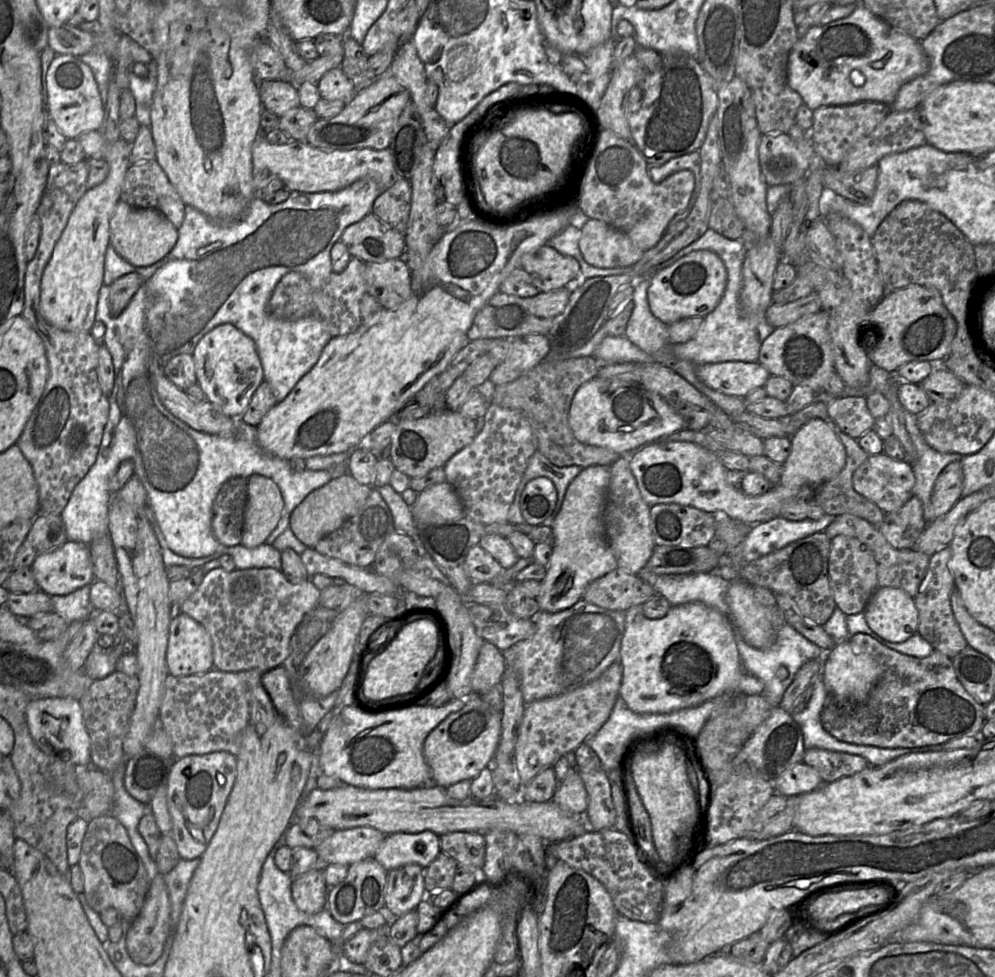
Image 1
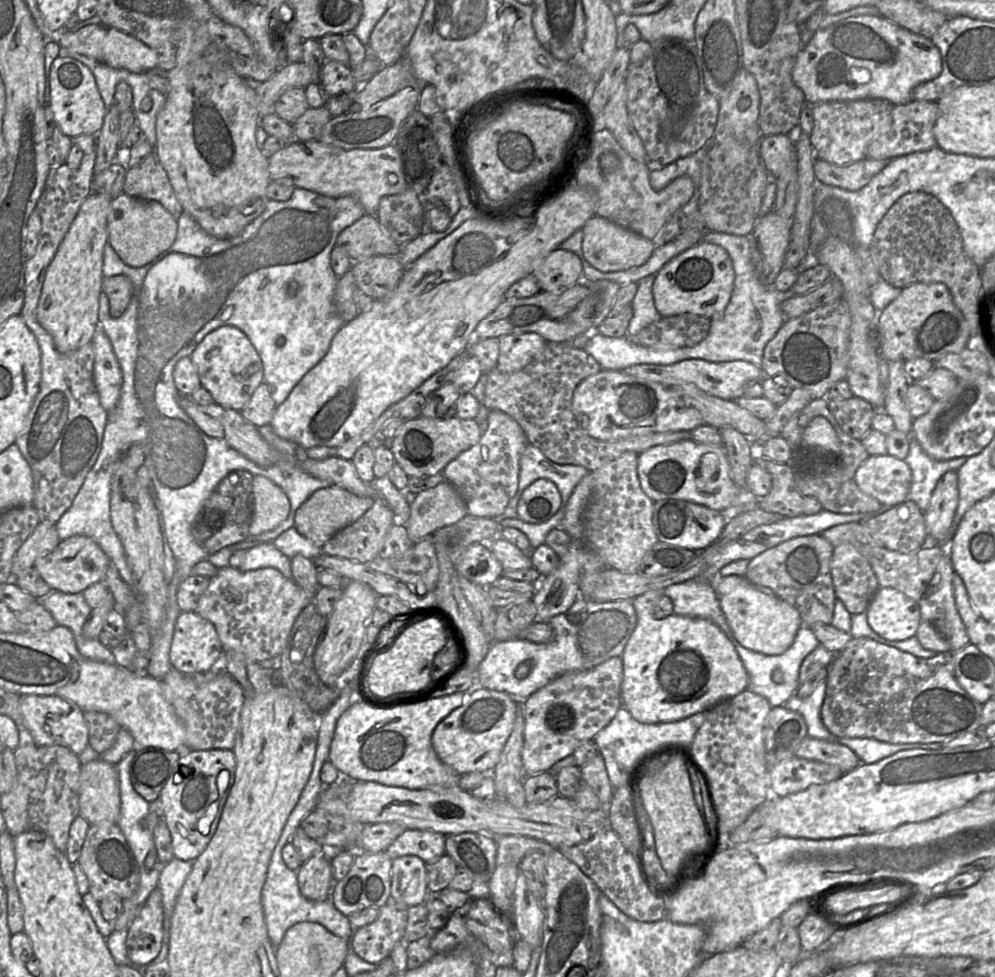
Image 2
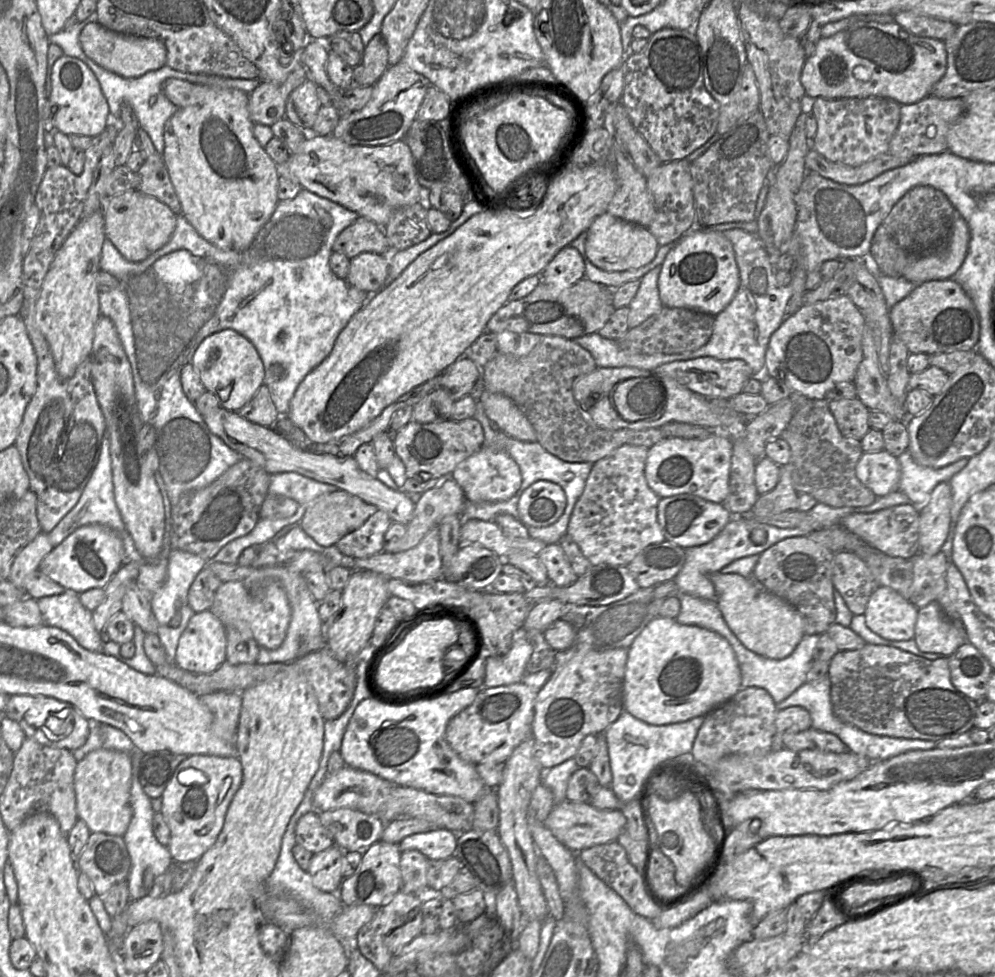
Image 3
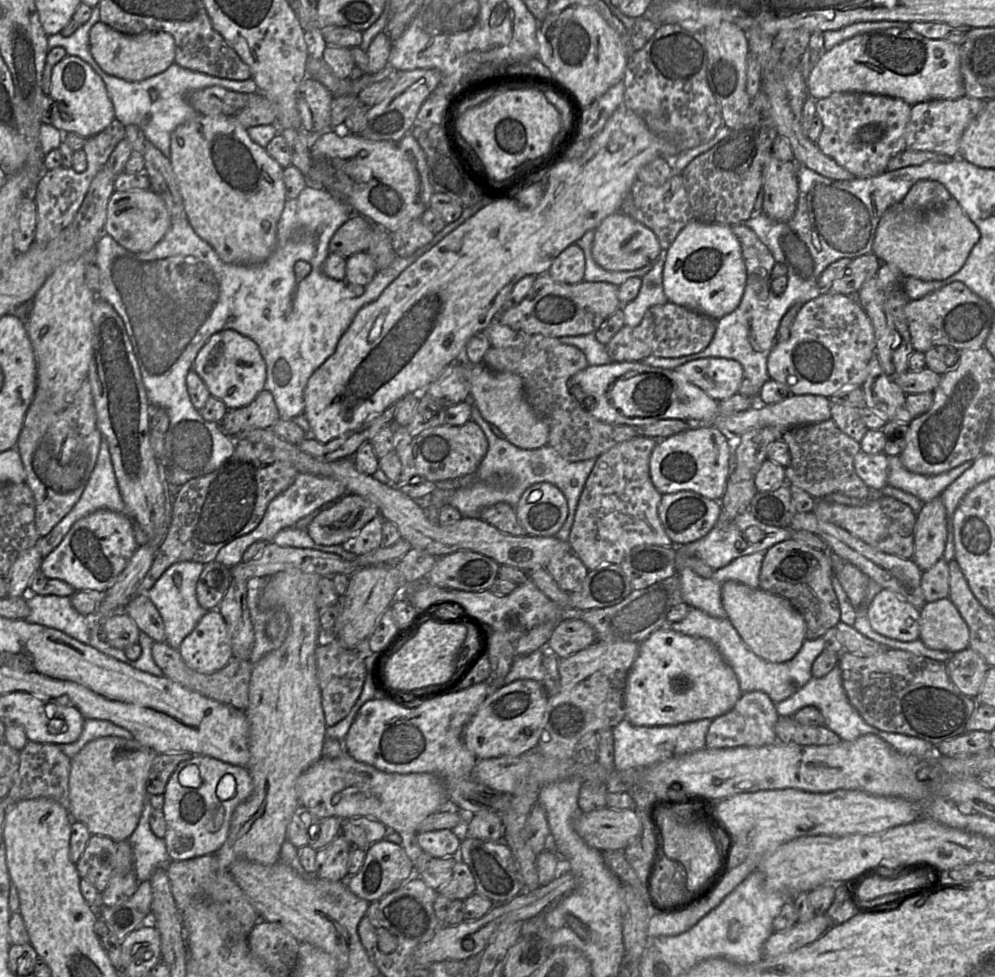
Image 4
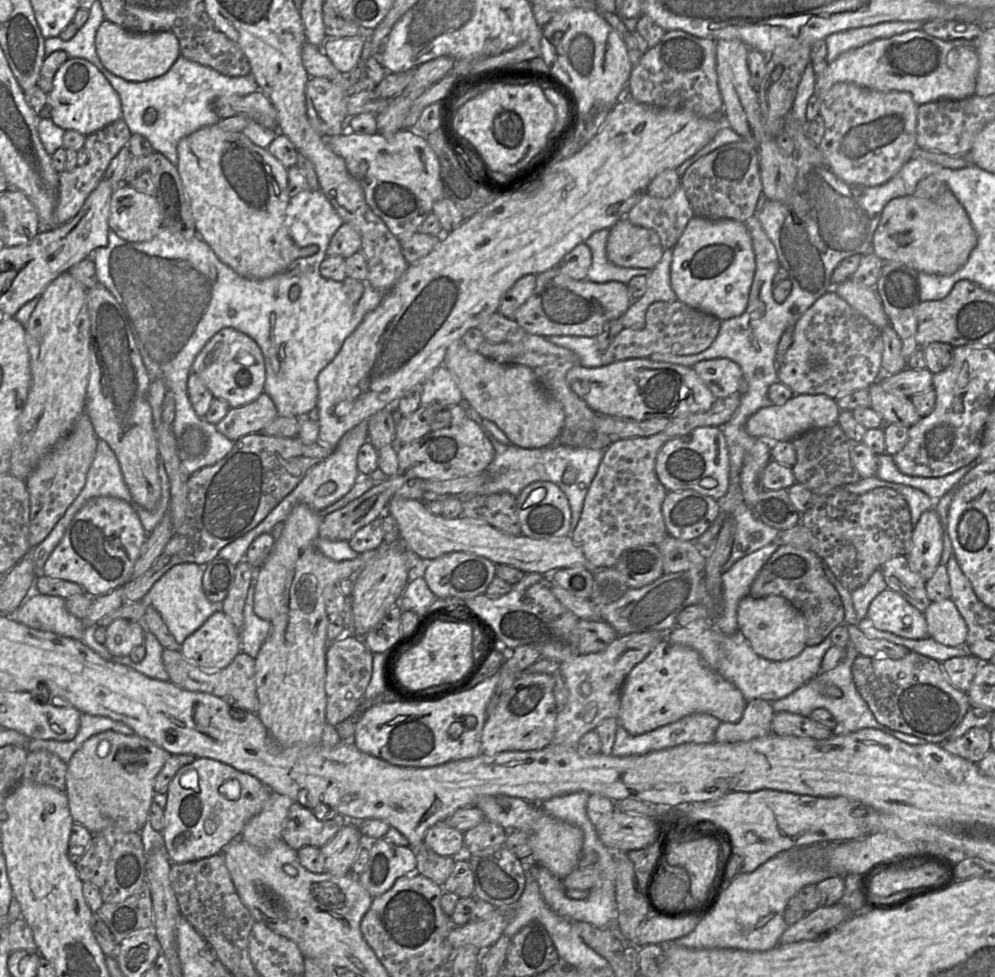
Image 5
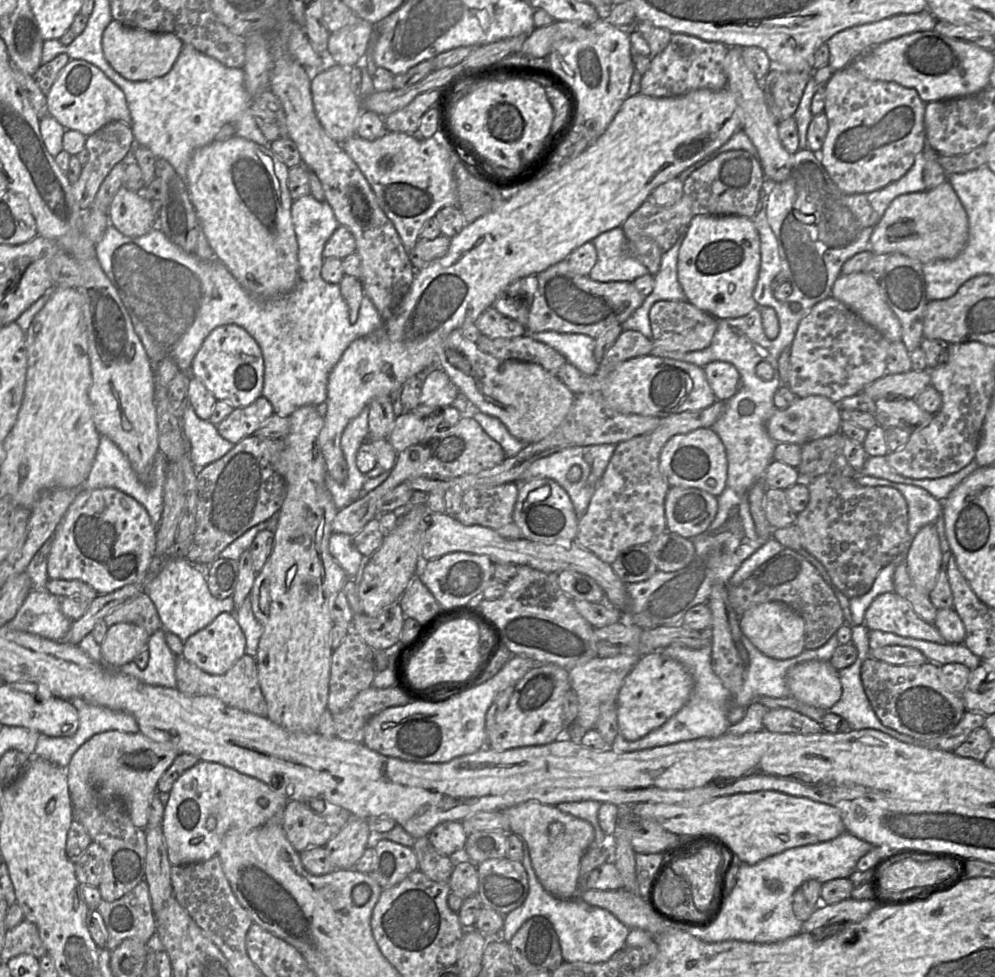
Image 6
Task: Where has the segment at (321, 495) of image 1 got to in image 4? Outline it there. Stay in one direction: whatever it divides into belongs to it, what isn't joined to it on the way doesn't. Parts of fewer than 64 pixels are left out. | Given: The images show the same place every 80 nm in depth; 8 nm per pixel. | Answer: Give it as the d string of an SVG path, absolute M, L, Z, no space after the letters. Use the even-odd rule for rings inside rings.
M346 494L334 501L337 502L320 511L306 527L316 544L342 545L380 514L374 503L359 495Z

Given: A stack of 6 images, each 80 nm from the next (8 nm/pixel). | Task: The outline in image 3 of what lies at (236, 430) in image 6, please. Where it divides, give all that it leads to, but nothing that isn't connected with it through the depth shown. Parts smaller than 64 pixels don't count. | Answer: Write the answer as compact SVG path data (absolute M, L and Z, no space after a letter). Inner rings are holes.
M262 384L252 399L236 412L246 420L268 428L280 417L265 384Z

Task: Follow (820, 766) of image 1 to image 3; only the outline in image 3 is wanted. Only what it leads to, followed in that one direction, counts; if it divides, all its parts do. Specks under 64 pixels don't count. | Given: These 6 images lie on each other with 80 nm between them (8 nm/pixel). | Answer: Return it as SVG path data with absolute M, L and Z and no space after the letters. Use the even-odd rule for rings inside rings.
M813 728L798 733L785 734L783 748L792 751L809 749L836 754L849 751L848 747L836 735Z

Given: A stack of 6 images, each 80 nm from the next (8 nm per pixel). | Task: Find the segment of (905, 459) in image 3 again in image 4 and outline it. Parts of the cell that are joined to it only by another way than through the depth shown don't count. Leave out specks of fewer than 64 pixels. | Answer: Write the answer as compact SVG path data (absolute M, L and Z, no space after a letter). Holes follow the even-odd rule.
M900 456L887 457L887 483L894 488L914 495L923 503L940 497L944 490L973 464L973 461L967 461L947 472L926 476L908 471L903 466Z

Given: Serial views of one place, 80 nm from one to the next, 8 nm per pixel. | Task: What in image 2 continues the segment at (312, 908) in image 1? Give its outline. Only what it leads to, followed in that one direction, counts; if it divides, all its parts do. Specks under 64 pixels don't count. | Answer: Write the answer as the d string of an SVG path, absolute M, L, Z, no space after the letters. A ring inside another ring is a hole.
M314 856L296 871L301 894L313 901L324 901L331 895L333 886L331 859Z

